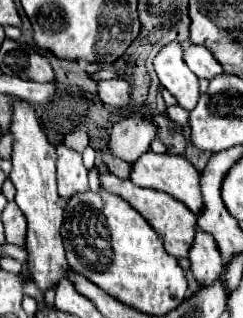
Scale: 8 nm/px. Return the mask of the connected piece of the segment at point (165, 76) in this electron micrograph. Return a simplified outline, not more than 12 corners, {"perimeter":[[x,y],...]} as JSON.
{"perimeter":[[169,43],[153,61],[161,85],[191,113],[199,99],[183,45]]}

